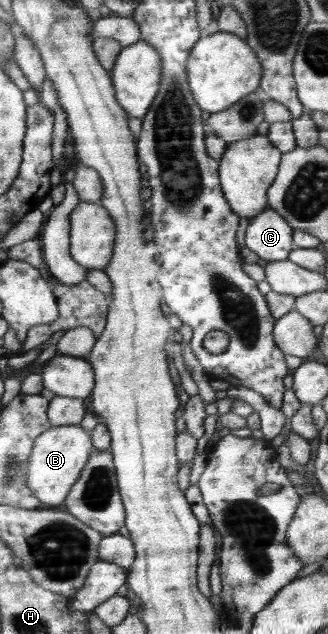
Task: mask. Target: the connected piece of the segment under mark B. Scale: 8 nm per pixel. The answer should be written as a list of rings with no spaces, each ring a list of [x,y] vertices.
[[[65,425],[53,427],[45,432],[36,441],[35,450],[32,451],[31,470],[28,471],[28,484],[32,492],[39,498],[42,504],[48,506],[62,506],[64,498],[76,483],[86,461],[93,454],[94,444],[90,432],[79,425]]]

